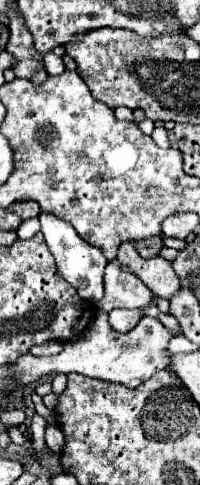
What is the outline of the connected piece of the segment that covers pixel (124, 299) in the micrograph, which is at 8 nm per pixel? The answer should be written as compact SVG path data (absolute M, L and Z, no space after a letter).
M116 261L107 264L104 274L104 297L98 303L102 311L112 311L114 307L136 309L150 301L152 293L146 285L132 273L122 271Z

